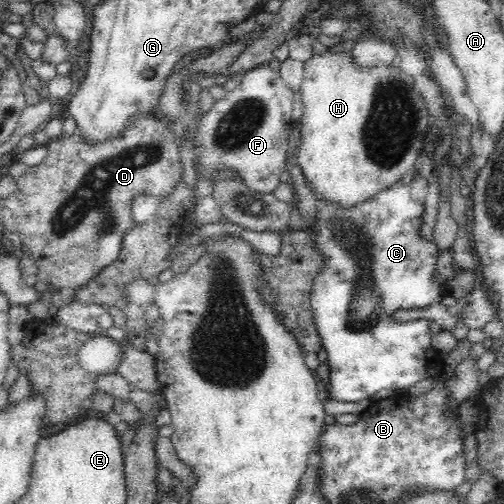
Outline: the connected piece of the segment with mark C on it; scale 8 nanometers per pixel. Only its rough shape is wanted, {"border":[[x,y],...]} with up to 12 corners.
{"border":[[393,184],[324,202],[310,302],[330,398],[440,372],[424,205]]}

